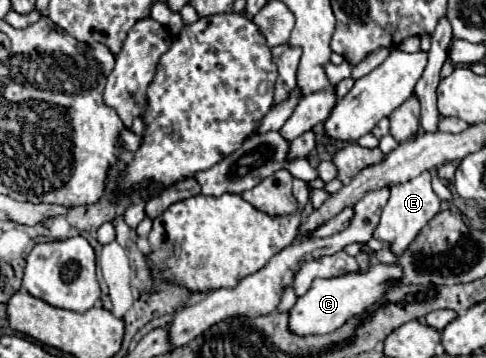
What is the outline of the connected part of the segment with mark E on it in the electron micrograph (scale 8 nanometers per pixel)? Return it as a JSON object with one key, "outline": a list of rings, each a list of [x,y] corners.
{"outline":[[[430,171],[420,173],[418,177],[402,183],[402,185],[392,185],[390,187],[390,199],[386,203],[386,207],[382,209],[382,217],[380,223],[374,229],[374,239],[382,241],[384,245],[388,245],[388,249],[400,257],[408,245],[414,241],[414,237],[418,235],[418,231],[440,211],[440,199],[432,189],[432,175]]]}

